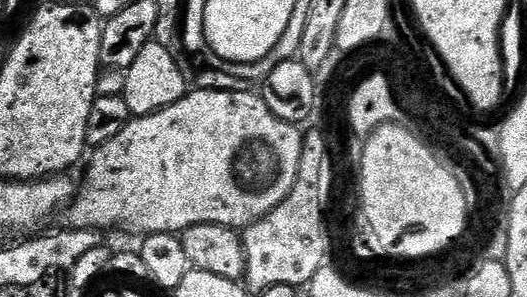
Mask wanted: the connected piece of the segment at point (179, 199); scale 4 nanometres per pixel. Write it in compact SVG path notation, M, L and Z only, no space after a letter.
M196 89L188 90L179 103L167 107L164 111L154 111L151 115L141 115L132 118L131 122L113 137L102 145L94 148L95 156L87 167L87 180L83 188L78 188L74 196L75 223L78 226L86 227L93 231L106 233L110 227L124 227L127 231L136 231L139 237L156 235L157 233L182 233L186 227L192 227L198 223L216 223L236 229L246 229L256 223L261 217L265 217L281 201L285 201L287 194L293 189L295 178L299 172L299 162L303 156L304 136L299 135L300 128L293 123L286 123L277 118L265 105L265 101L258 94L250 95L247 91L236 89L230 91L201 91Z

